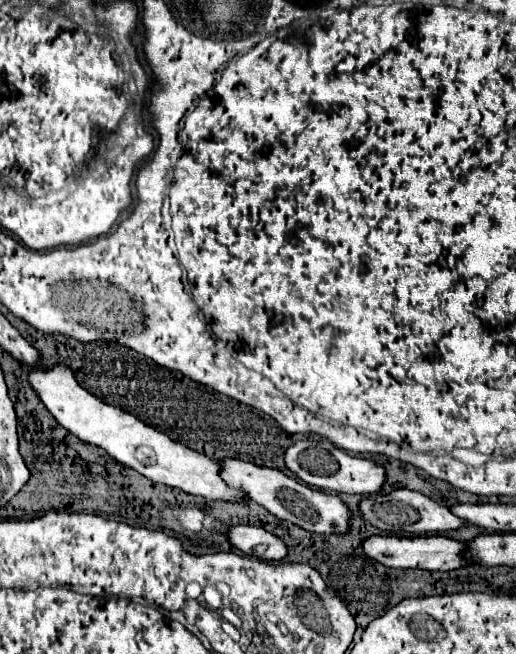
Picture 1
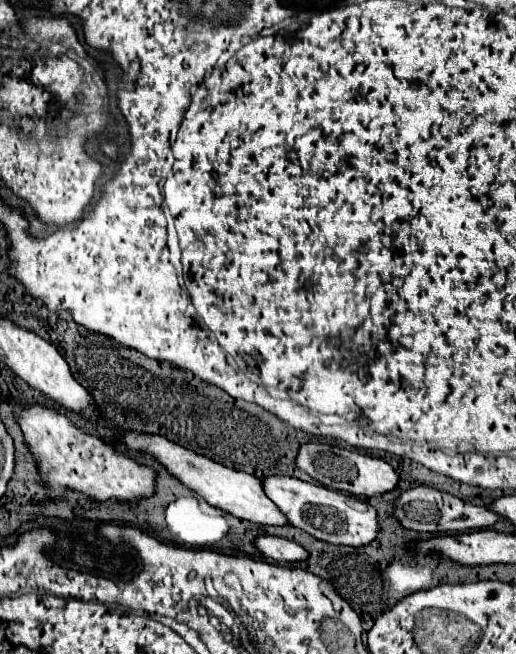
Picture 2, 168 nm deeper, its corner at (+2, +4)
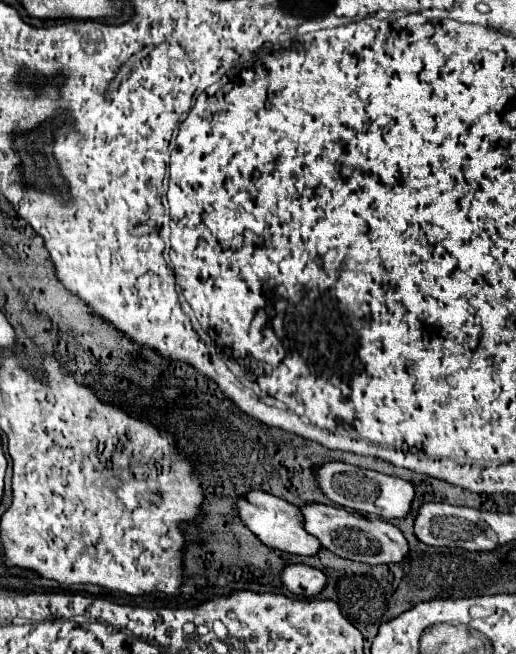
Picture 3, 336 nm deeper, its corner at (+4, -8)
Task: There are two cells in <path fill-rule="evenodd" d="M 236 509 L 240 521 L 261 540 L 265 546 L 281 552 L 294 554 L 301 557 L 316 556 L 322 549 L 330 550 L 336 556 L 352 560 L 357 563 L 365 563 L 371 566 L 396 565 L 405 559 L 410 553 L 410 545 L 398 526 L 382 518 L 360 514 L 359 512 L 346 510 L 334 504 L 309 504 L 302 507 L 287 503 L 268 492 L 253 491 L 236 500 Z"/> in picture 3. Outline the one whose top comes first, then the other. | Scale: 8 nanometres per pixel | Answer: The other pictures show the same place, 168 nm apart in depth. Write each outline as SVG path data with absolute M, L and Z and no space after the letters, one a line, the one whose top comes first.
M262 491L239 496L235 503L240 521L243 521L265 546L301 557L316 556L316 553L322 550L319 540L305 530L304 516L300 507Z
M328 503L303 505L300 511L304 516L305 530L319 540L322 549L330 550L343 559L371 566L396 565L410 553L403 531L390 521Z

